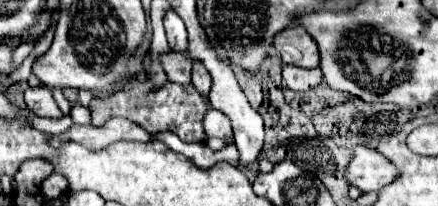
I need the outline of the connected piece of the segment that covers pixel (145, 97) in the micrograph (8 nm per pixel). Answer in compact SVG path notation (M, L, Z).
M132 75L126 85L116 89L110 97L98 99L94 97L90 103L90 115L92 115L92 125L102 127L108 119L114 117L126 117L140 127L144 127L150 133L158 131L174 131L182 141L206 141L204 133L204 115L208 113L208 99L202 97L192 83L180 85L180 83L164 83L162 87L156 87L148 81L148 75L140 81L138 75Z

